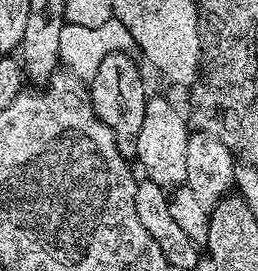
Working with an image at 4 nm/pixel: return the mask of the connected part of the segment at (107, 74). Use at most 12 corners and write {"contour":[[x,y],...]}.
{"contour":[[128,52],[99,62],[95,114],[127,158],[137,155],[145,80]]}

